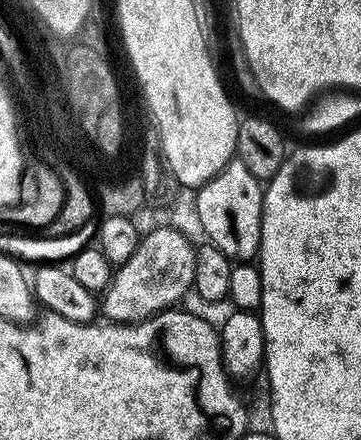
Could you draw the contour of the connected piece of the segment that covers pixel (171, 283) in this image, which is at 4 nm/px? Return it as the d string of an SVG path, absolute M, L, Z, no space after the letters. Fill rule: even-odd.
M157 226L150 234L141 235L136 252L132 252L126 263L113 271L110 282L101 291L101 317L114 324L133 324L181 303L194 285L195 249L190 236L170 226Z

